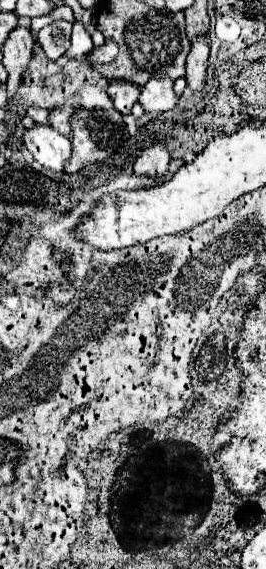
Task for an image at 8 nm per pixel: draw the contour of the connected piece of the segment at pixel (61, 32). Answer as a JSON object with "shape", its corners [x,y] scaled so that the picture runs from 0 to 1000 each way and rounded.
{"shape":[[[207,37],[192,40],[184,47],[162,47],[147,54],[147,79],[162,83],[162,90],[177,93],[177,100],[192,107],[222,104],[244,86],[259,83],[259,65],[267,65],[267,47],[274,40],[252,40],[252,37]]]}

